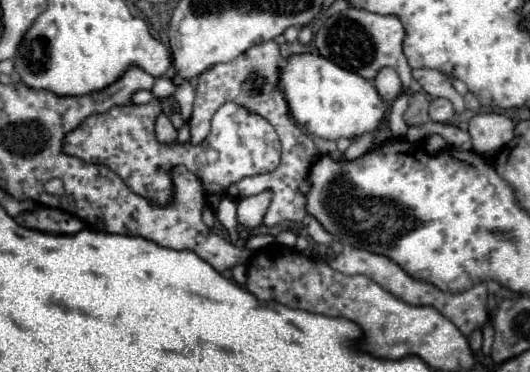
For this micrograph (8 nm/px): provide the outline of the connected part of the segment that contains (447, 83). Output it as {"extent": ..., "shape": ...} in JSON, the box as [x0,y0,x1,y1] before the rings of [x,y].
{"extent":[412,69,466,113],"shape":[[[414,69],[412,75],[430,97],[444,97],[444,99],[452,101],[452,105],[454,105],[454,109],[458,113],[466,111],[464,97],[452,87],[452,79],[450,77],[446,77],[440,71],[434,71],[434,69]]]}

